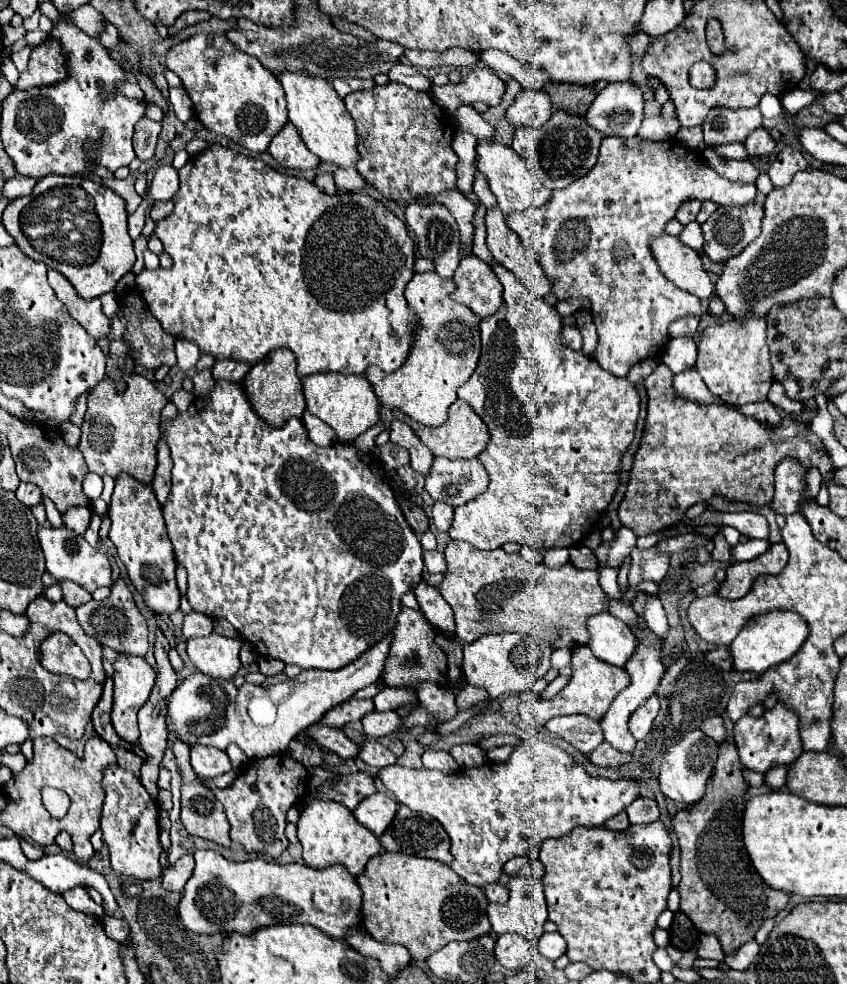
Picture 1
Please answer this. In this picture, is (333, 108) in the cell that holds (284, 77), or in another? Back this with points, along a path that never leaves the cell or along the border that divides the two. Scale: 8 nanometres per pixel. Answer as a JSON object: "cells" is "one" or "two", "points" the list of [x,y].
{"cells":"one","points":[[299,83],[325,107]]}

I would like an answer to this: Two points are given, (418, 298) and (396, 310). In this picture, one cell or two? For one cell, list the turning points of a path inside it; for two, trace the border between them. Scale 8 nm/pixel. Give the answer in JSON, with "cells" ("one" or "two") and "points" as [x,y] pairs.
{"cells":"two","points":[[402,365],[407,359],[410,347],[412,346],[416,326],[415,313],[409,308],[404,295],[405,288],[411,281],[414,273]]}

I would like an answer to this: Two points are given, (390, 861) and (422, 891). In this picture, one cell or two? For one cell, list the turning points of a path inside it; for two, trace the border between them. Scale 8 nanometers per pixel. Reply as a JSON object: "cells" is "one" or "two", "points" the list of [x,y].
{"cells":"one","points":[[420,890]]}

